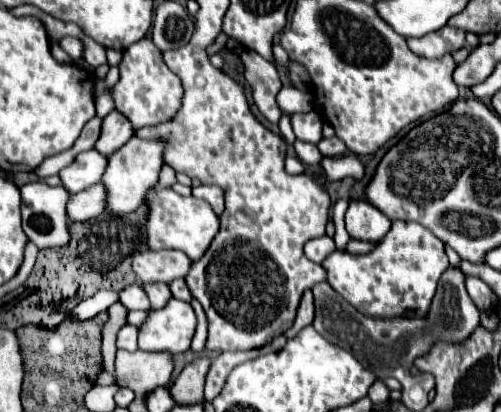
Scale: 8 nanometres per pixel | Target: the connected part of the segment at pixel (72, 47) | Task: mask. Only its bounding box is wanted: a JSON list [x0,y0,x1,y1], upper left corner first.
[60,38,84,62]

